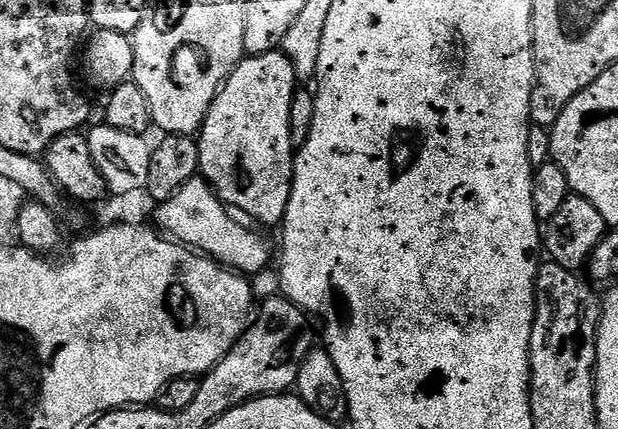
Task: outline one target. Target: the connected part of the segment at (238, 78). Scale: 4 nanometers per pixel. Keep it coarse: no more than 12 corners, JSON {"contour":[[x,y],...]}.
{"contour":[[242,59],[199,132],[200,174],[280,224],[293,188],[295,65]]}

